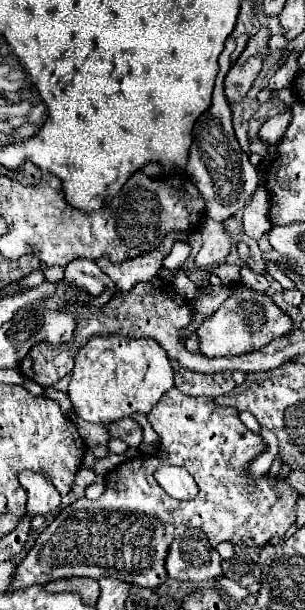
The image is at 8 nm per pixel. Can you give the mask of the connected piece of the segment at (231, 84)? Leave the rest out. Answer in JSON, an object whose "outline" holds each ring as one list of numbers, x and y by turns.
{"outline":[[260,28,254,36,250,36,246,50,240,54,236,64,228,70,224,78,224,96,230,102,230,106,242,102,252,82,260,74,262,60,268,54,268,38,270,38,270,30]]}

